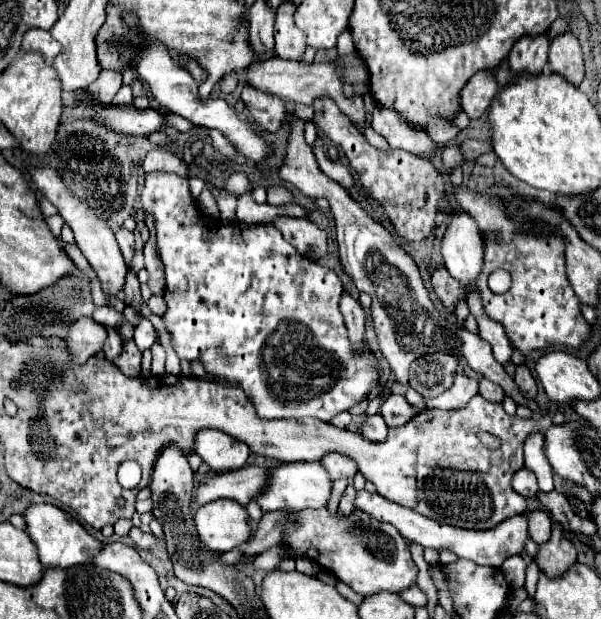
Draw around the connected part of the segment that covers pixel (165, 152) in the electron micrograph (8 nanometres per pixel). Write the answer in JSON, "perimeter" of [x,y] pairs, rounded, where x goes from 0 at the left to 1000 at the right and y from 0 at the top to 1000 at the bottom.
{"perimeter":[[[258,237],[255,244],[248,244],[241,260],[238,260],[238,273],[241,273],[241,279],[288,276],[295,283],[318,289],[314,286],[314,267],[301,254],[295,254],[281,237]]]}

